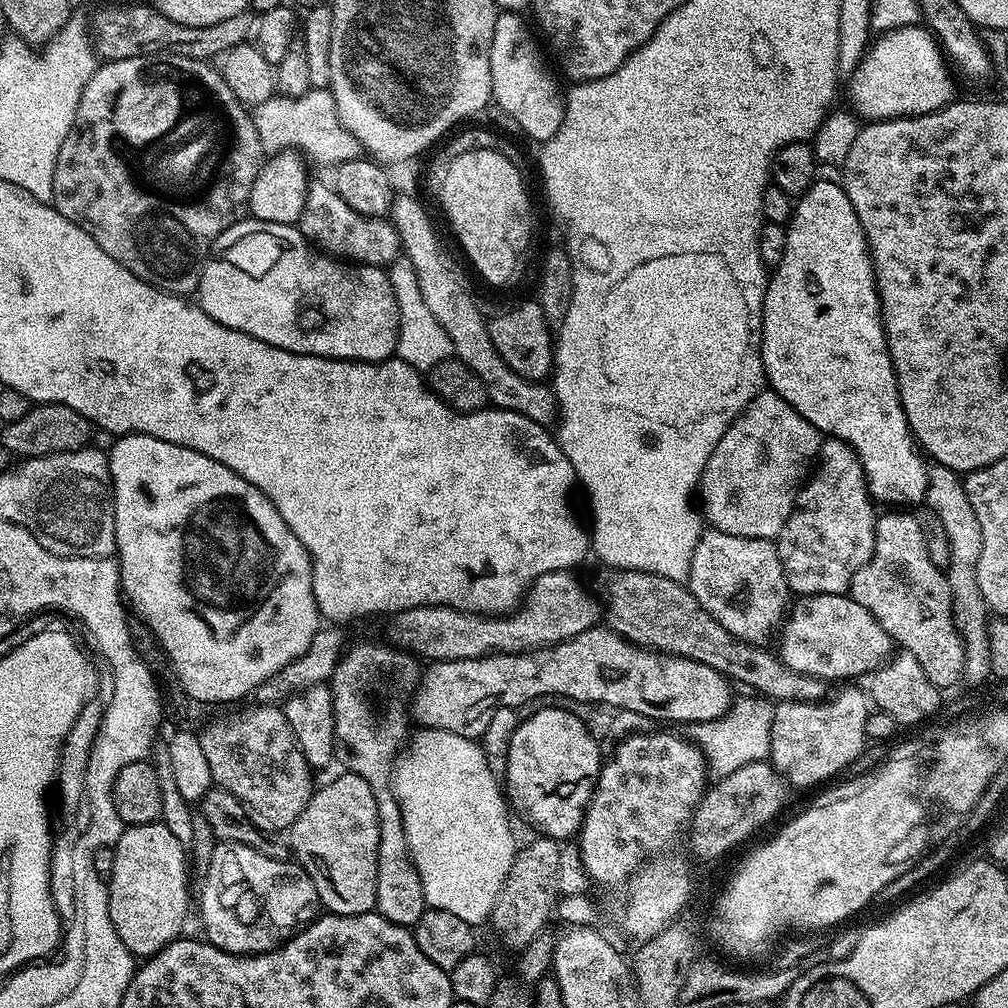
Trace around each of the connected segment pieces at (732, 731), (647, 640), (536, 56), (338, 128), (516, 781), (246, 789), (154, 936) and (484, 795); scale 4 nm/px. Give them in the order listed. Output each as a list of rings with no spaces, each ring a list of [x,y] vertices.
[[[748,694],[745,700],[737,699],[722,718],[691,725],[690,739],[699,746],[713,777],[729,776],[750,762],[769,759],[772,709],[773,705],[767,699]]]
[[[625,568],[609,571],[607,574],[608,581],[604,584],[604,596],[602,595],[602,616],[607,627],[617,632],[624,640],[629,640],[631,644],[636,644],[639,648],[651,648],[654,652],[669,652],[671,656],[681,656],[690,658],[694,662],[702,662],[731,678],[737,685],[745,684],[748,690],[772,702],[825,699],[825,681],[818,679],[817,676],[798,674],[781,663],[777,655],[772,653],[771,656],[767,652],[769,650],[767,647],[748,644],[745,640],[730,634],[730,630],[723,628],[714,617],[706,614],[706,610],[702,610],[698,598],[694,598],[692,591],[681,581]]]
[[[501,11],[494,22],[494,42],[490,46],[490,78],[492,79],[492,100],[506,110],[507,114],[518,122],[525,137],[543,142],[554,138],[564,121],[565,97],[562,88],[556,85],[554,77],[548,73],[544,60],[540,57],[541,45],[532,41],[528,28],[524,25],[523,15],[515,12]]]
[[[309,88],[306,94],[301,96],[271,96],[266,102],[255,105],[251,113],[254,126],[258,130],[258,138],[262,142],[265,153],[275,154],[285,150],[291,150],[299,154],[305,161],[313,160],[316,164],[329,164],[335,166],[344,160],[359,160],[362,156],[362,149],[358,138],[350,134],[340,121],[340,115],[336,109],[336,103],[328,88]]]
[[[567,707],[540,708],[533,716],[525,715],[514,730],[508,747],[508,778],[506,796],[515,815],[534,825],[541,837],[557,842],[568,842],[577,835],[584,824],[584,811],[592,801],[592,792],[600,776],[602,755],[589,725],[568,711]]]
[[[253,703],[253,708],[244,708],[225,720],[216,720],[205,732],[199,733],[202,751],[210,761],[212,783],[217,788],[225,788],[248,812],[249,818],[269,834],[283,833],[291,829],[292,823],[302,814],[306,802],[312,797],[314,769],[308,765],[290,726],[284,717],[283,707],[276,704]]]
[[[157,822],[155,824],[133,824],[125,827],[122,838],[118,838],[118,842],[114,846],[114,870],[107,881],[107,885],[110,902],[110,922],[114,922],[114,930],[118,930],[118,938],[122,938],[126,950],[130,950],[133,957],[147,958],[153,956],[170,942],[181,939],[183,932],[180,931],[183,930],[184,919],[188,916],[188,872],[190,873],[190,860],[186,855],[186,848],[178,842],[177,838],[170,834],[170,830],[167,829],[165,824]]]
[[[439,730],[421,733],[409,748],[407,745],[397,755],[392,769],[392,793],[400,807],[412,861],[422,878],[424,903],[430,908],[446,910],[462,918],[462,922],[479,926],[491,917],[494,902],[510,874],[510,866],[518,851],[512,837],[510,808],[501,781],[490,774],[484,749],[473,737]]]

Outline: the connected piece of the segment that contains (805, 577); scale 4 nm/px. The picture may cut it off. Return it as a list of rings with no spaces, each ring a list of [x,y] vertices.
[[[825,439],[820,446],[818,463],[796,498],[796,511],[790,514],[786,526],[782,526],[780,535],[774,541],[784,577],[797,597],[818,594],[842,596],[851,589],[854,574],[872,557],[874,550],[878,512],[872,507],[874,501],[868,494],[868,483],[864,480],[864,471],[856,451],[844,440]]]

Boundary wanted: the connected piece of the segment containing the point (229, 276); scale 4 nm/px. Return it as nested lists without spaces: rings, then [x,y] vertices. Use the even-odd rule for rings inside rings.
[[[255,218],[239,220],[238,223],[230,225],[226,230],[222,230],[220,237],[212,241],[210,252],[211,255],[214,254],[216,257],[204,264],[204,269],[200,275],[198,303],[200,309],[214,322],[218,322],[222,326],[230,326],[242,334],[250,334],[275,348],[290,350],[294,354],[321,356],[331,360],[361,360],[371,364],[378,364],[381,360],[393,359],[396,343],[398,342],[400,319],[398,318],[398,302],[394,298],[392,283],[383,267],[375,264],[341,262],[339,259],[333,258],[313,247],[310,241],[300,233],[299,227],[291,224],[279,224],[278,222],[266,222]]]

